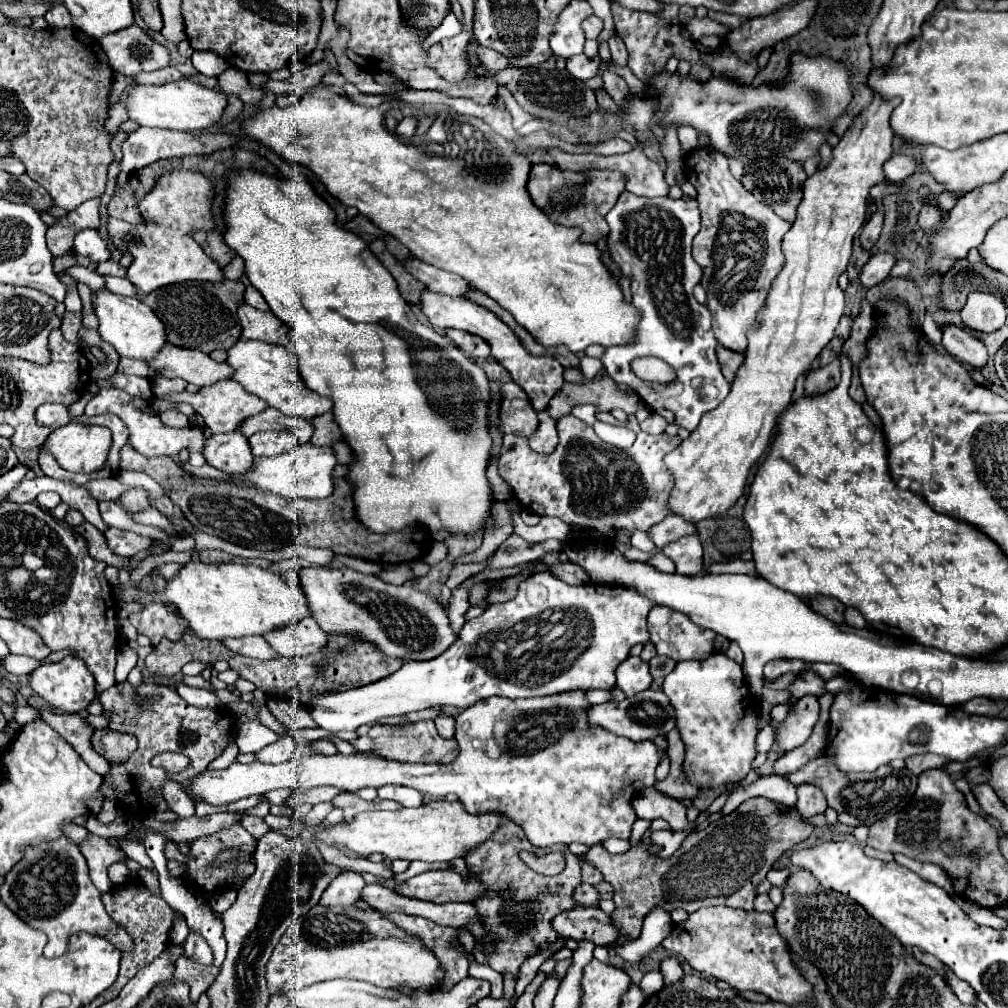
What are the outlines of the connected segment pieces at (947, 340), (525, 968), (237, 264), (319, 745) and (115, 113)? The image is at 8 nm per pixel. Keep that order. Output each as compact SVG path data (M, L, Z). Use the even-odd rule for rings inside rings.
M946 326L942 334L944 334L944 338L942 338L944 348L958 362L968 364L968 366L972 366L976 370L982 370L986 366L986 362L988 362L988 350L968 330L956 328L956 326Z
M559 937L552 948L544 953L537 953L536 955L527 959L520 968L519 978L516 981L514 1000L517 1000L525 991L525 988L531 983L536 976L540 966L549 959L552 955L558 952L566 939Z
M236 256L222 272L224 272L224 276L226 276L228 280L238 280L238 278L244 274L244 260Z
M326 738L314 740L314 742L310 742L310 746L312 746L316 752L320 752L320 754L336 754L336 752L338 752L338 748L334 746L334 742L330 742L330 740L326 740Z
M120 100L118 104L114 104L114 106L110 108L110 118L108 118L108 122L106 122L106 132L108 132L110 136L114 136L116 130L118 130L118 126L120 126L124 120L128 120L128 112L124 110L124 100Z

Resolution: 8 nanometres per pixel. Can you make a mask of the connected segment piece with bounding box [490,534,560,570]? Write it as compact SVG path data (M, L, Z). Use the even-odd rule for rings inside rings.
M512 534L506 542L498 546L498 550L492 556L490 568L510 568L520 562L536 562L548 552L558 552L560 550L560 540L546 540L540 544L528 544L524 538Z

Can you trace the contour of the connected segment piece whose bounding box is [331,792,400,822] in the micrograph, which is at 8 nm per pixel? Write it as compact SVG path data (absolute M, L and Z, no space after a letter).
M342 792L332 799L332 804L335 808L340 808L344 812L344 820L352 820L358 812L362 810L396 810L400 808L398 802L390 802L390 800L374 800L374 802L366 802L362 798L358 798L356 794L348 794Z

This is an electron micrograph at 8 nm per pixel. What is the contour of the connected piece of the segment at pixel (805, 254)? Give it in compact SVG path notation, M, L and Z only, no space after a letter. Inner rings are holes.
M874 92L874 100L870 102L870 106L866 106L866 108L852 120L854 124L850 126L850 130L848 130L848 132L840 138L840 142L832 148L832 160L830 160L822 170L816 170L812 176L806 178L806 182L804 182L804 198L802 198L802 202L800 202L800 206L798 206L796 222L794 222L792 228L786 232L784 242L782 242L782 252L784 252L784 256L786 256L786 266L782 268L782 272L778 274L778 278L776 278L774 284L772 284L772 290L770 290L770 294L768 294L766 308L760 312L760 326L748 334L746 362L744 362L744 366L738 370L738 376L736 376L736 380L734 380L734 384L732 384L732 390L730 390L728 398L726 398L724 402L720 402L718 408L714 408L714 410L710 410L708 414L704 414L704 416L702 416L702 422L700 422L700 426L698 426L698 430L692 432L690 438L686 438L672 454L668 454L668 456L664 458L668 470L670 470L670 472L674 474L674 478L676 478L676 484L674 484L674 488L672 488L672 492L670 492L670 500L668 500L668 506L670 506L670 510L672 510L674 514L682 514L682 516L684 516L686 520L690 520L690 522L700 522L700 520L706 520L706 518L724 514L724 512L740 498L740 494L744 492L746 480L748 480L748 470L750 470L752 464L756 464L756 460L764 454L764 450L766 450L766 446L768 446L768 440L770 440L770 434L772 434L772 428L776 426L778 416L790 406L790 398L792 398L792 392L794 392L796 378L798 378L800 374L804 374L804 372L810 368L810 364L816 360L816 356L822 352L822 348L834 338L834 330L838 328L838 322L840 322L840 318L842 318L842 314L844 314L844 292L838 288L838 276L846 270L848 260L850 260L850 254L852 254L854 236L856 236L856 232L862 228L862 224L864 224L864 220L866 220L866 204L868 204L870 188L872 188L874 184L878 184L878 182L884 180L882 164L892 156L892 138L894 138L892 128L890 128L890 114L892 114L892 110L896 108L898 102L900 102L898 98L882 100L880 94Z

